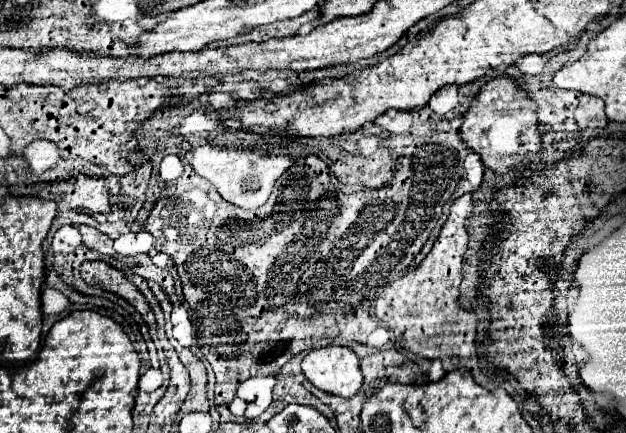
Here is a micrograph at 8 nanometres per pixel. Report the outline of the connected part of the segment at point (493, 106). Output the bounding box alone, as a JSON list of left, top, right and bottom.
[460,77,542,173]

